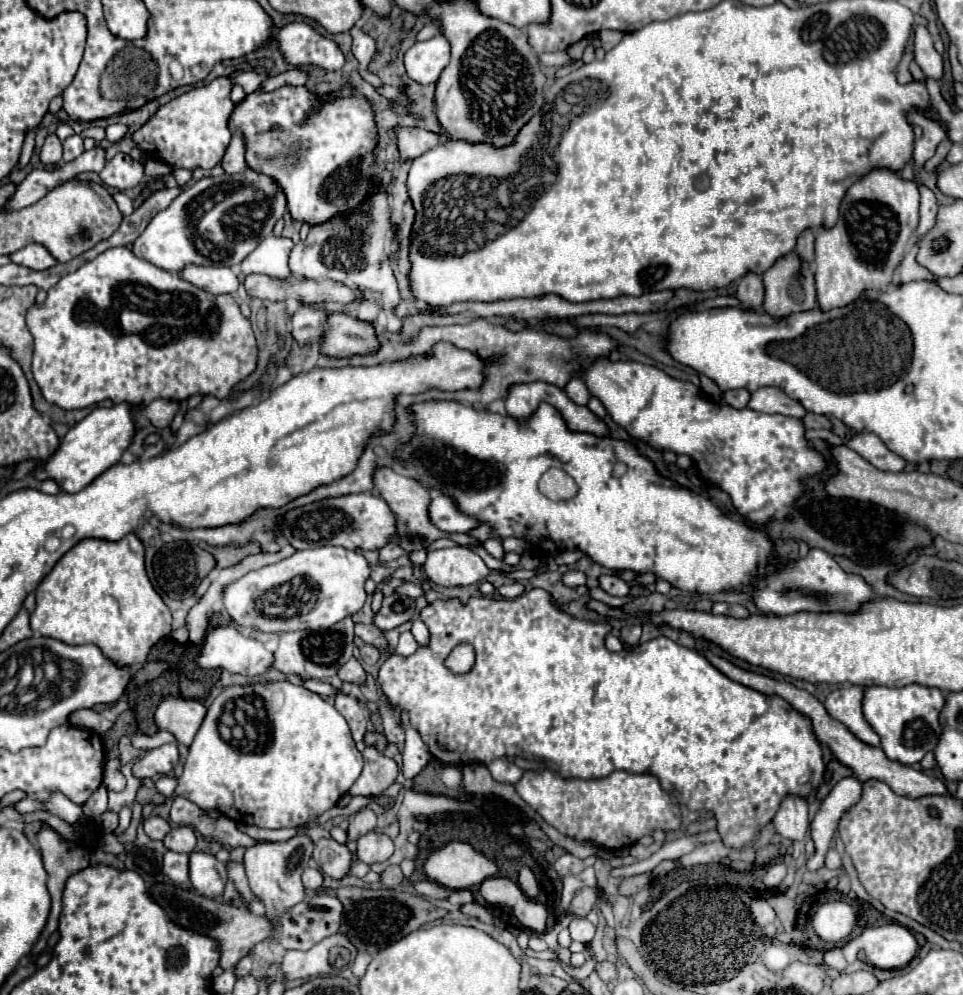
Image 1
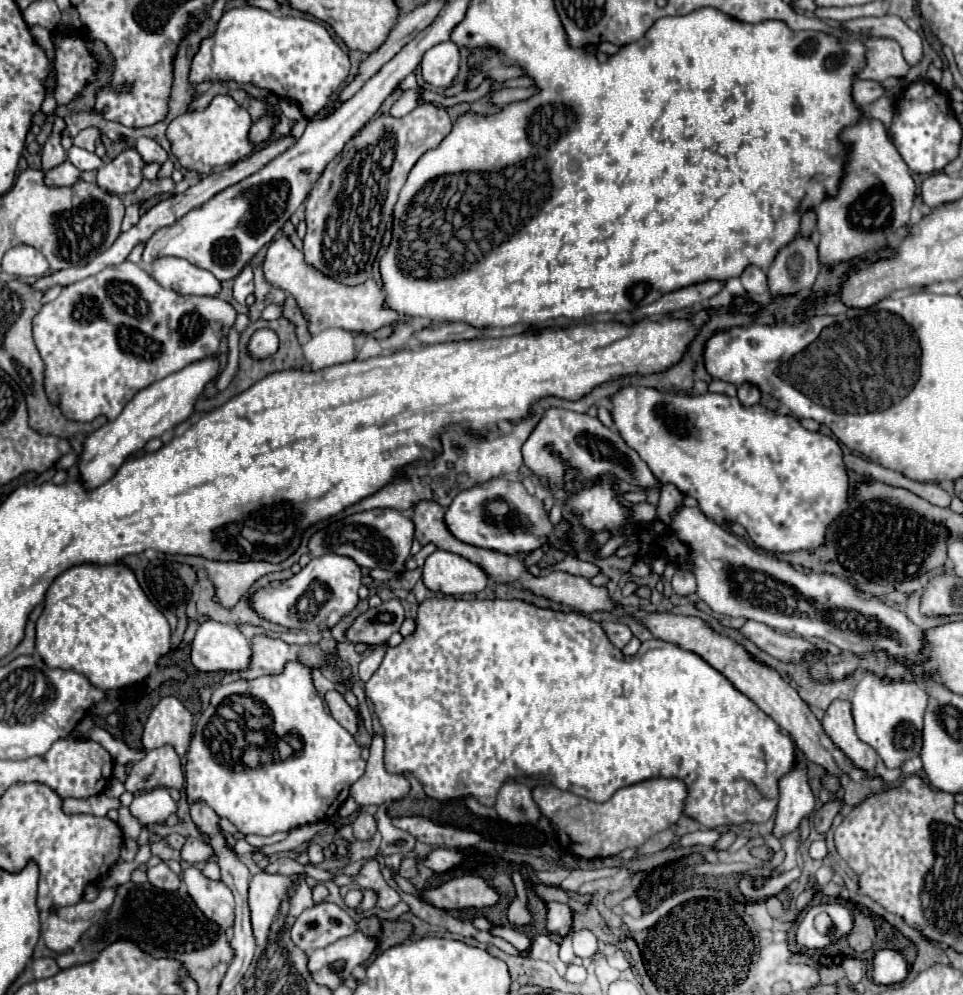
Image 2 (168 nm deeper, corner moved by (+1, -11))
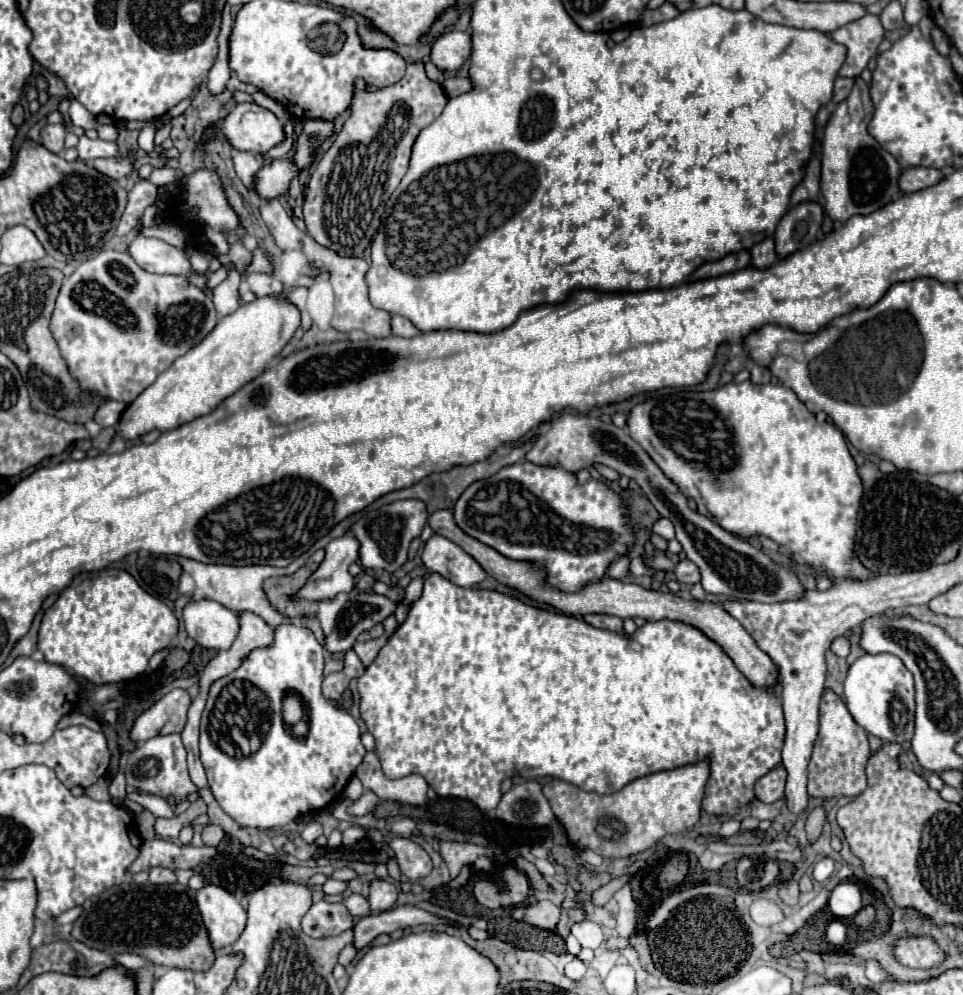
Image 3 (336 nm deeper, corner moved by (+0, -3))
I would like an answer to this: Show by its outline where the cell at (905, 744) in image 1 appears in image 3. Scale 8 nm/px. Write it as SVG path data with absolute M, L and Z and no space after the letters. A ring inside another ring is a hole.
M865 654L851 664L845 678L845 704L855 722L883 742L905 742L915 732L915 684L911 672L893 654Z

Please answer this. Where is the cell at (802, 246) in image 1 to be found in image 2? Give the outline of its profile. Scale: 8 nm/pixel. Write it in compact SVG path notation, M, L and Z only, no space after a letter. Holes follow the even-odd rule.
M806 210L802 214L802 222L800 222L800 234L802 236L810 236L814 232L814 226L816 226L816 212L814 210Z

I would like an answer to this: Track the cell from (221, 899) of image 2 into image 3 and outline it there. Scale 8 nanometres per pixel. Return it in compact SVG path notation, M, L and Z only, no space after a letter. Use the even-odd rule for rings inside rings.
M207 884L197 890L197 906L215 950L233 944L241 936L247 914L229 890L217 884Z

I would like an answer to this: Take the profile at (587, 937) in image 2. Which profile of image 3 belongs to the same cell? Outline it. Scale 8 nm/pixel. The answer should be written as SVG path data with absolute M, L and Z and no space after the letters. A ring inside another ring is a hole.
M581 920L577 924L573 924L571 928L571 934L579 940L581 946L585 948L599 948L601 942L603 942L603 932L601 932L601 926L591 922L591 920Z

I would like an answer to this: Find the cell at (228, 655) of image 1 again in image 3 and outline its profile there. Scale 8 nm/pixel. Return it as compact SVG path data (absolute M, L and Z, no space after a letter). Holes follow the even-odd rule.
M191 602L183 610L183 620L189 636L211 650L227 650L239 634L239 618L229 608L213 602Z

